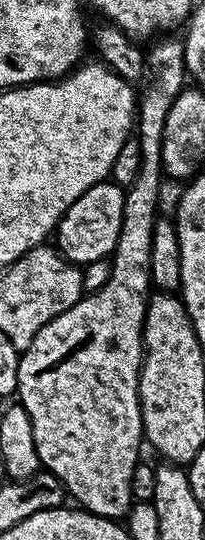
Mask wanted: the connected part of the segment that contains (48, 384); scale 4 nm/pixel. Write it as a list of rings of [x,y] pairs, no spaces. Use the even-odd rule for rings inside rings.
[[[170,38],[155,39],[149,45],[150,52],[145,53],[148,79],[144,84],[146,89],[140,92],[136,100],[136,138],[140,142],[140,170],[125,189],[124,218],[120,222],[120,238],[110,260],[110,280],[100,290],[83,295],[76,306],[72,306],[64,314],[52,318],[52,322],[48,322],[34,335],[28,350],[18,357],[16,396],[28,418],[32,418],[32,434],[36,437],[39,465],[62,483],[71,501],[77,502],[85,511],[112,521],[125,517],[130,510],[132,470],[140,463],[138,451],[144,448],[138,373],[142,370],[142,327],[146,306],[152,295],[152,234],[155,219],[159,215],[160,182],[164,178],[164,118],[168,118],[172,102],[176,102],[188,80],[182,40],[166,39]]]

